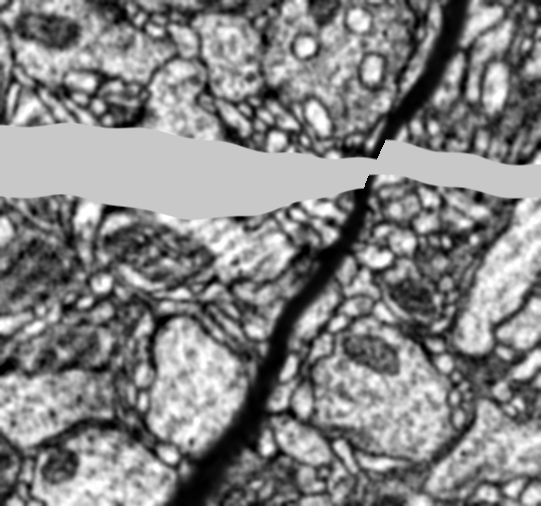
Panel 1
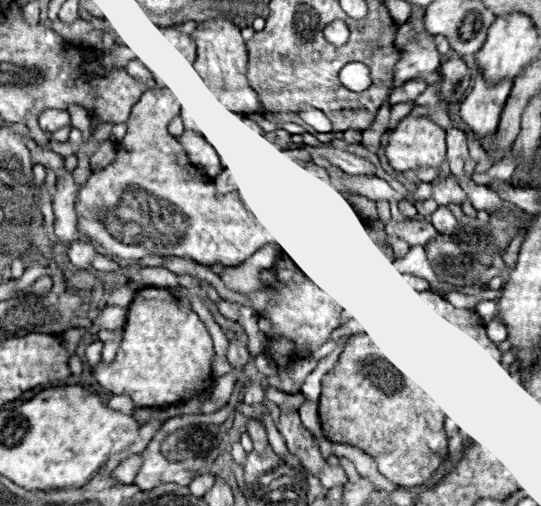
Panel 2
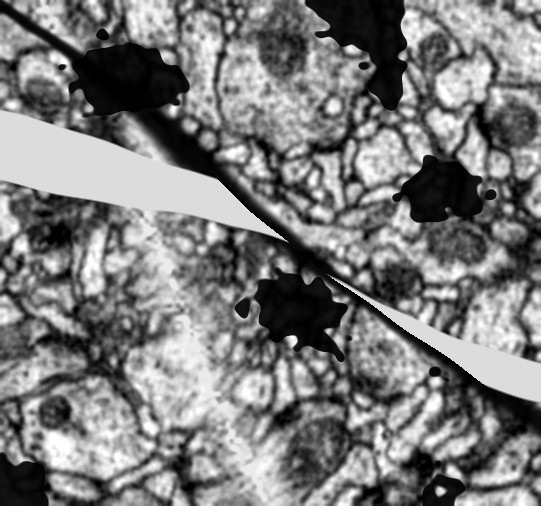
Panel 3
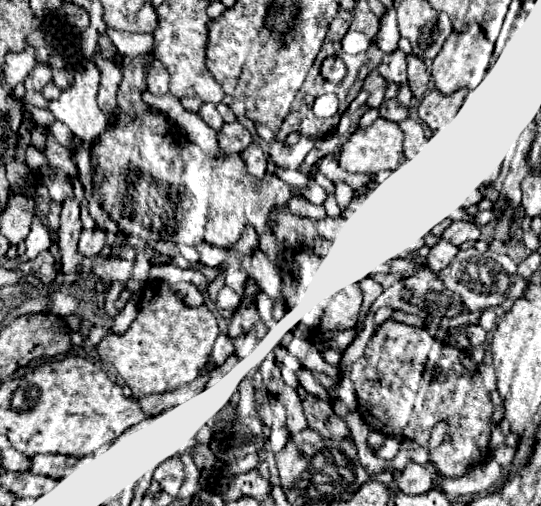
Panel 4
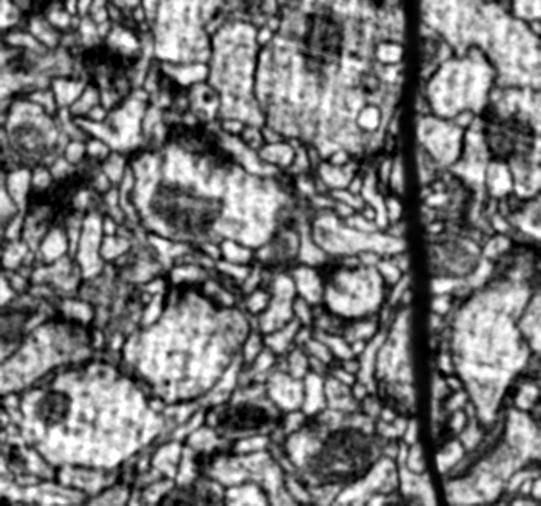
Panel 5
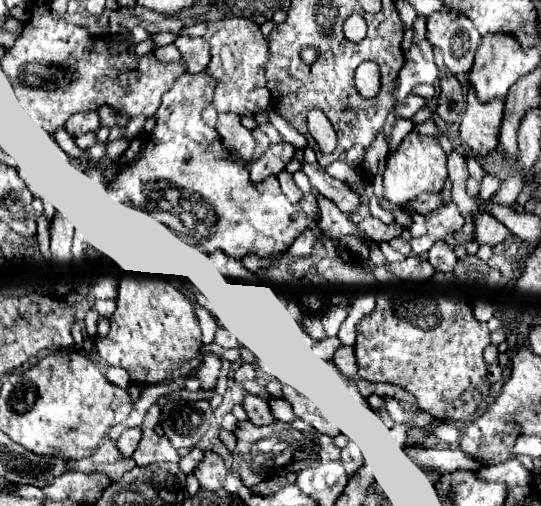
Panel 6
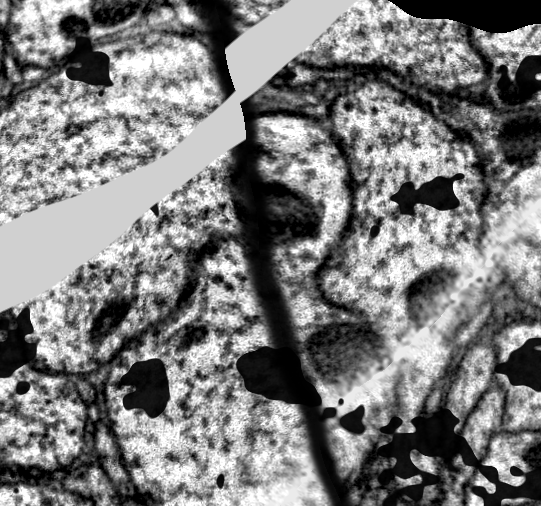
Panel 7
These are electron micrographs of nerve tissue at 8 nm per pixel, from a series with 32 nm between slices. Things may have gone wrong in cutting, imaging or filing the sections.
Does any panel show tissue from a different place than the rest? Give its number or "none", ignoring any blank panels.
7

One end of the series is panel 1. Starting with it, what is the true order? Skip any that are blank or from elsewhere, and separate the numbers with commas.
1, 6, 2, 4, 5, 3

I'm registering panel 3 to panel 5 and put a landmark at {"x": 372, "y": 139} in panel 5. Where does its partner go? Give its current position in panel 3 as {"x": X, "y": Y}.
{"x": 334, "y": 127}

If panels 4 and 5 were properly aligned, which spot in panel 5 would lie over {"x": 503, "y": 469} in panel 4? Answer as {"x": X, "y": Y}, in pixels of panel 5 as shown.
{"x": 467, "y": 447}

